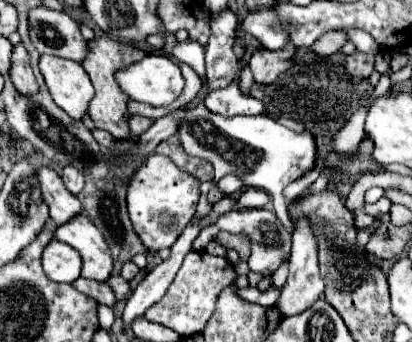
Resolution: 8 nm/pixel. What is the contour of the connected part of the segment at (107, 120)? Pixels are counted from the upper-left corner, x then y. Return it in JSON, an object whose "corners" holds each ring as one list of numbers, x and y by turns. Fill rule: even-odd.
{"corners":[[96,38,94,42,90,42,90,52,88,58,82,62,82,68,88,72,94,88,96,88,96,96,90,102,90,118,94,120,96,128,110,132,116,140,130,140,130,130,128,130,128,118,132,116,128,112,128,94,124,94,120,90,120,84,116,82,116,70,122,70,124,66,136,64,140,58,144,58,144,52,138,50,132,44,122,44,108,38]]}

